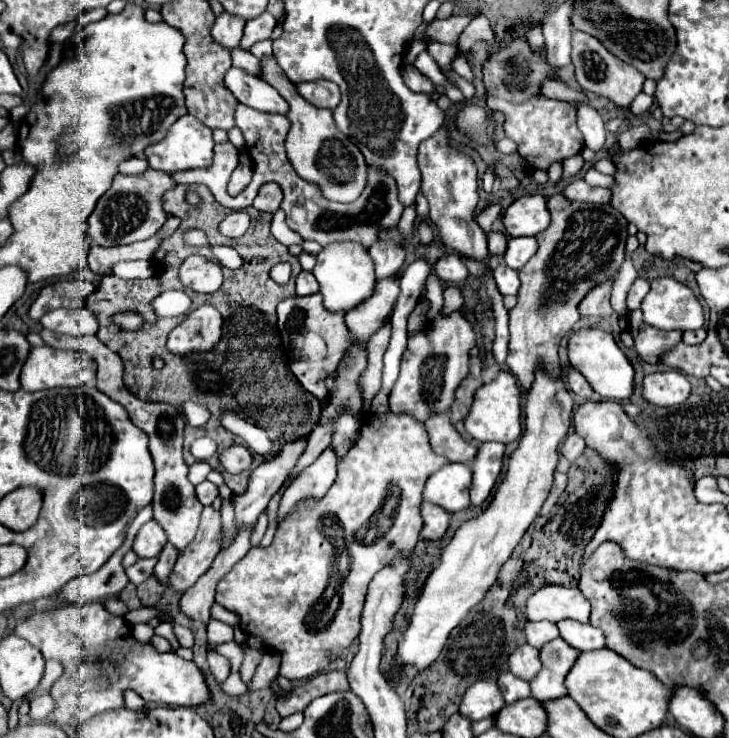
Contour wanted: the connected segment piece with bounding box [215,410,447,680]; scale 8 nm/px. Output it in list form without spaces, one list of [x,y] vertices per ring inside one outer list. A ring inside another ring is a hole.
[[[389,410],[383,422],[377,414],[367,416],[355,446],[351,446],[337,464],[337,480],[331,490],[319,498],[315,506],[307,506],[307,510],[283,518],[271,546],[249,550],[231,572],[223,576],[217,584],[215,600],[239,614],[239,628],[247,636],[261,638],[263,648],[281,656],[281,676],[305,680],[307,676],[329,670],[329,666],[353,644],[359,636],[361,610],[371,578],[383,566],[391,566],[395,558],[405,558],[415,548],[423,526],[419,514],[423,484],[429,474],[445,464],[447,460],[431,450],[423,424],[415,422],[411,414],[395,414]]]

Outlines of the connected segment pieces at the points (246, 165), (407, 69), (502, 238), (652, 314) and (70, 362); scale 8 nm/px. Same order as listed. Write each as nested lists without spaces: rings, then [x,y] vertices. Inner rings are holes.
[[[239,154],[239,164],[229,180],[229,194],[237,196],[251,182],[251,176],[253,176],[251,158],[247,158],[247,154]]]
[[[411,64],[403,66],[403,80],[409,86],[409,90],[413,90],[413,92],[425,92],[425,94],[433,92],[433,82],[429,78],[425,78],[419,70],[415,70]]]
[[[489,232],[487,238],[489,238],[489,252],[491,254],[503,254],[505,252],[505,246],[507,246],[507,236],[505,234]]]
[[[655,278],[641,302],[643,320],[663,330],[697,330],[703,326],[703,306],[693,292],[673,278]]]
[[[37,346],[37,348],[31,348],[29,358],[23,364],[21,388],[27,392],[37,392],[43,388],[59,388],[59,386],[79,388],[79,386],[87,386],[87,384],[95,382],[95,370],[97,370],[95,360],[85,352],[57,350],[51,346]]]

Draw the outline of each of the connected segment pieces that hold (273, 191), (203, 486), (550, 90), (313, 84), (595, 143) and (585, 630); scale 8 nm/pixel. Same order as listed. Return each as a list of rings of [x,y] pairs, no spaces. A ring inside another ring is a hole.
[[[273,182],[263,184],[259,188],[259,194],[253,200],[253,208],[261,210],[261,212],[275,212],[279,208],[279,204],[283,199],[283,192],[279,186],[275,186]]]
[[[203,480],[201,484],[195,486],[195,492],[197,492],[197,500],[203,504],[203,506],[209,506],[217,496],[219,496],[219,490],[215,484],[211,484],[209,480]]]
[[[545,80],[540,88],[540,93],[548,98],[565,100],[567,102],[581,102],[588,105],[588,100],[584,93],[572,90],[561,81]]]
[[[327,80],[301,82],[301,84],[297,84],[297,90],[303,98],[307,98],[307,102],[313,102],[313,106],[329,108],[329,110],[333,110],[341,98],[339,86],[335,82]]]
[[[577,104],[577,126],[583,134],[584,145],[593,152],[599,152],[605,146],[607,130],[595,108]]]
[[[565,618],[563,622],[557,624],[557,628],[559,628],[561,638],[581,652],[597,650],[597,648],[605,646],[603,632],[591,624],[583,624],[583,622],[575,622],[575,620]]]

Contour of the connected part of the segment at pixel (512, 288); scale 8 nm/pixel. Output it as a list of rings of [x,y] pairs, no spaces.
[[[501,264],[493,270],[493,276],[495,276],[495,282],[497,282],[497,288],[501,294],[517,294],[519,290],[519,276],[515,270],[511,270],[509,266]]]

